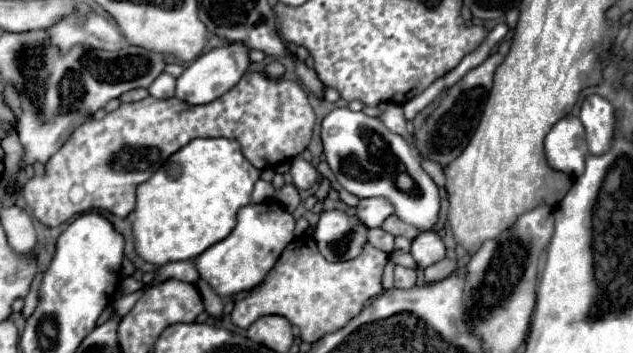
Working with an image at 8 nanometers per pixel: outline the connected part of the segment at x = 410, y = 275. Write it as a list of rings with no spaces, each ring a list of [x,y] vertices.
[[[402,265],[394,267],[394,287],[398,289],[410,289],[416,285],[416,271],[414,269],[406,269]]]

